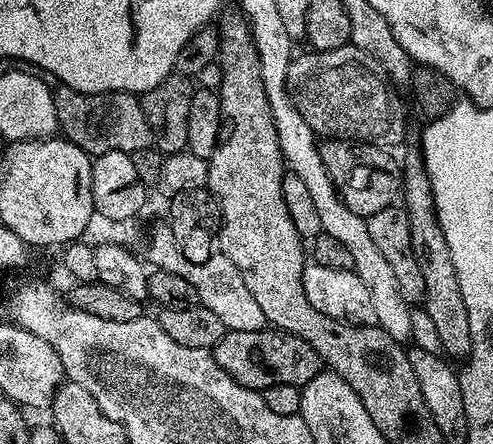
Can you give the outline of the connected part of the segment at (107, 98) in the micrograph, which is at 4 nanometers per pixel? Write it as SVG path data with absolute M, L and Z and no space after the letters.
M57 82L52 85L53 101L55 102L55 114L57 115L57 127L60 135L88 152L90 157L96 158L110 152L119 150L132 154L135 150L143 150L150 147L153 139L153 130L149 126L149 119L145 117L145 111L141 109L140 99L131 92L80 92L74 88Z

